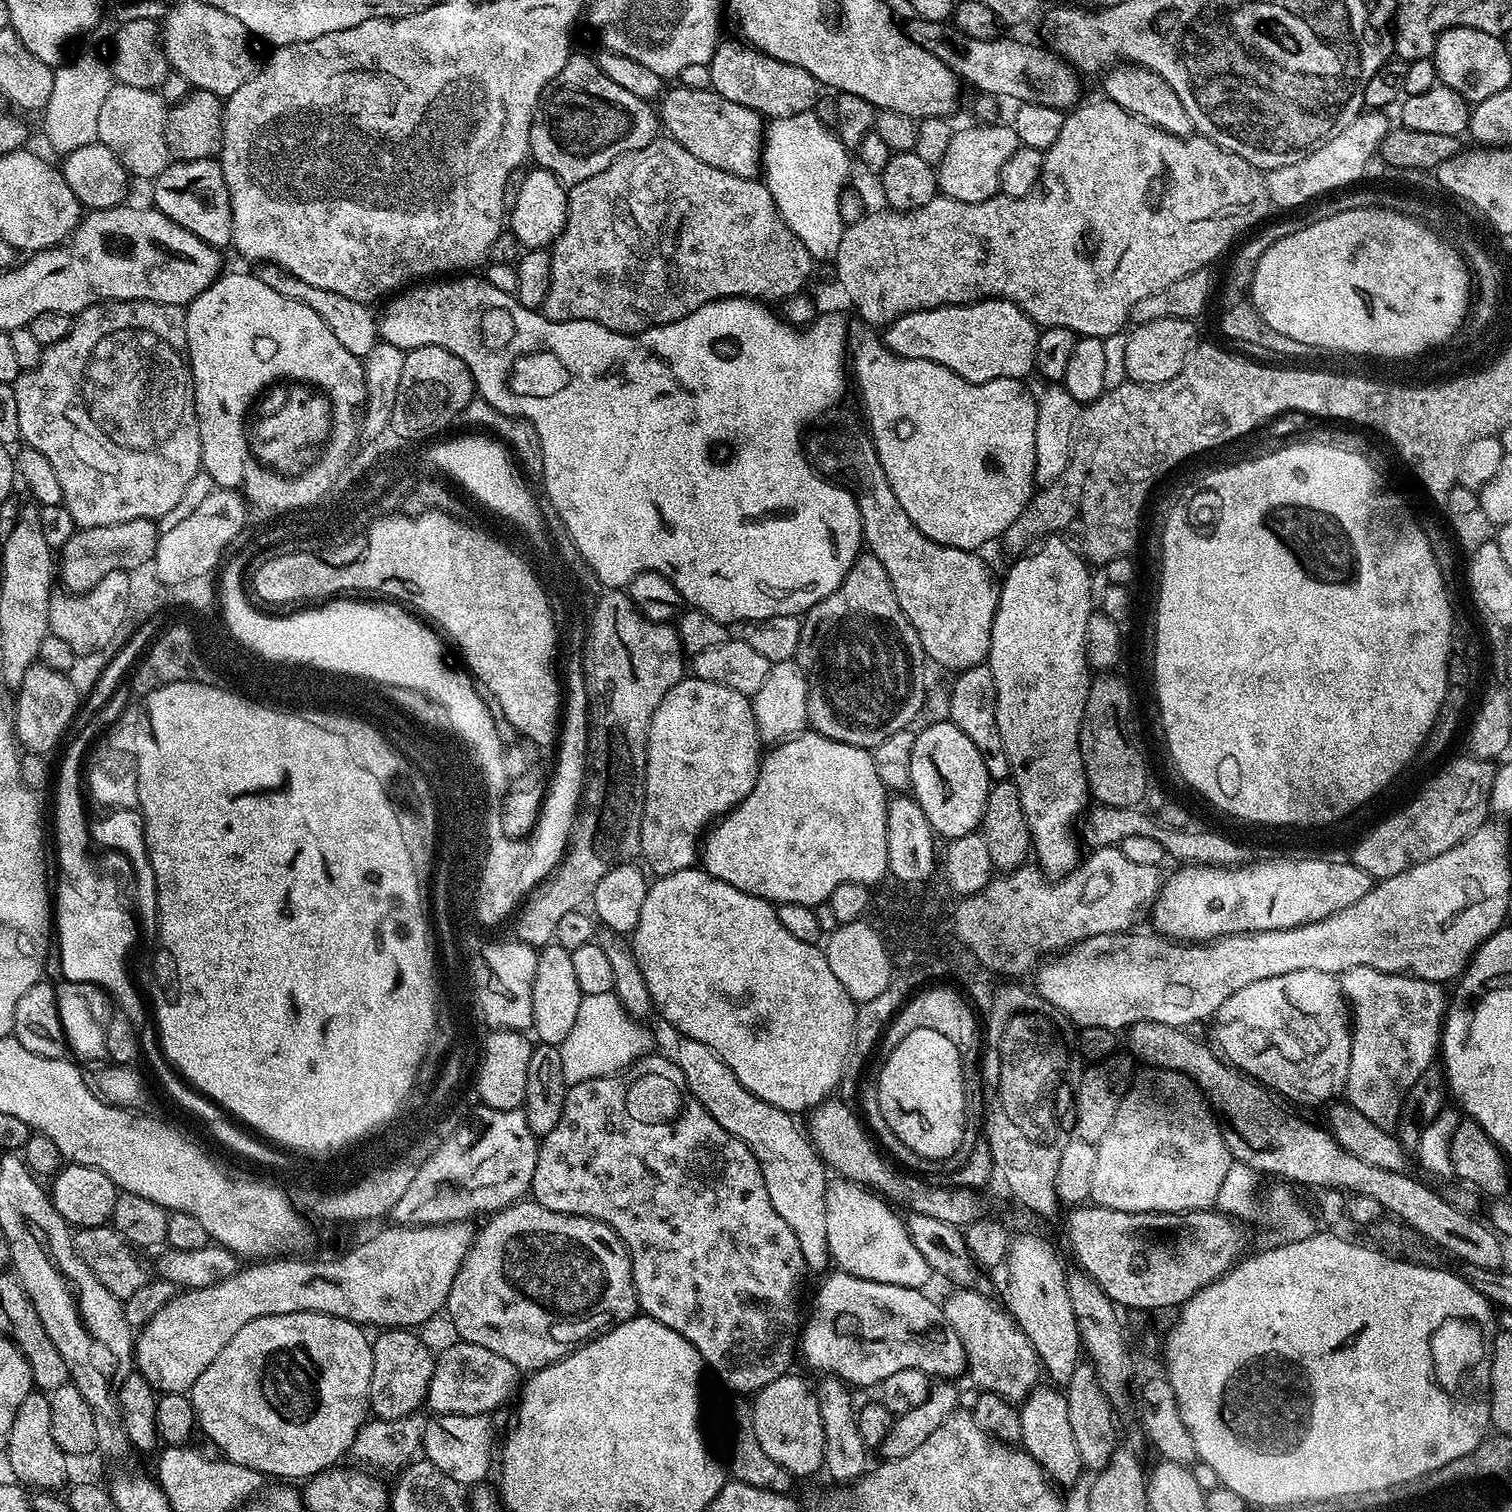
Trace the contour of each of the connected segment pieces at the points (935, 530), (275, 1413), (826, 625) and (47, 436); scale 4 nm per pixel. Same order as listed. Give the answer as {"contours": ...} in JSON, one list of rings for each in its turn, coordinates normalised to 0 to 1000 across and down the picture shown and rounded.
{"contours":[[[[584,224],[571,225],[566,230],[566,233],[563,233],[562,241],[566,243],[566,254],[571,261],[571,272],[574,274],[574,283],[577,294],[579,296],[581,303],[583,306],[583,311],[586,311],[586,316],[591,324],[591,329],[599,337],[602,345],[612,356],[624,360],[626,362],[640,362],[648,364],[650,360],[653,360],[656,356],[663,355],[665,350],[676,340],[684,327],[684,282],[685,281],[685,265],[683,260],[680,259],[677,251],[657,250],[655,253],[645,254],[638,251],[631,245],[626,242],[620,242],[620,239],[612,239],[610,237],[597,237],[587,231]]],[[[195,868],[194,869],[181,869],[176,872],[168,872],[149,888],[147,896],[134,906],[134,909],[126,919],[127,932],[130,936],[132,946],[136,950],[140,952],[146,958],[147,965],[155,967],[157,970],[163,970],[165,972],[172,974],[176,978],[186,976],[188,980],[200,980],[205,976],[216,974],[218,971],[224,969],[227,963],[229,964],[233,958],[233,954],[238,944],[242,941],[243,931],[243,917],[246,908],[246,890],[244,884],[241,884],[241,879],[237,876],[232,876],[223,870],[216,870],[210,868]]],[[[573,364],[569,364],[562,374],[560,382],[544,398],[530,407],[530,422],[525,435],[534,448],[534,478],[536,483],[552,491],[577,495],[589,485],[605,479],[606,473],[611,470],[611,428],[602,414],[602,409],[594,401],[591,388],[586,380],[586,374]]],[[[69,198],[60,201],[57,205],[54,205],[48,212],[46,221],[41,224],[41,226],[36,226],[31,228],[26,233],[26,239],[24,243],[20,243],[14,245],[13,249],[8,255],[9,258],[9,266],[12,266],[12,284],[13,285],[13,291],[18,296],[25,298],[25,300],[33,306],[35,309],[36,315],[41,323],[42,335],[46,337],[46,343],[49,343],[51,350],[62,349],[62,348],[75,348],[78,345],[86,345],[87,344],[99,344],[105,345],[107,340],[110,340],[114,335],[120,330],[120,326],[123,325],[123,321],[126,321],[126,316],[128,316],[134,312],[132,304],[134,303],[134,292],[132,292],[132,285],[131,284],[131,276],[130,276],[130,261],[128,261],[128,253],[127,252],[127,243],[124,241],[124,227],[123,226],[123,210],[122,204],[118,201],[105,201],[99,198]]]]}

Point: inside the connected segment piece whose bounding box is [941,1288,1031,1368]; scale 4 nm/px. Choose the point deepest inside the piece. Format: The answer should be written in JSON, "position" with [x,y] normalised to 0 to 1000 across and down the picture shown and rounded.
{"position":[649,877]}

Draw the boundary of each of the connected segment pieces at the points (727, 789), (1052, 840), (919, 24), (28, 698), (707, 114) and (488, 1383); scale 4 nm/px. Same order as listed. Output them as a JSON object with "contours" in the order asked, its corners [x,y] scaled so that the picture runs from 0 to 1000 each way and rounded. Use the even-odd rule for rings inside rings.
{"contours":[[[[453,448],[447,452],[438,462],[433,475],[426,496],[426,535],[425,536],[425,557],[423,563],[431,573],[431,579],[436,581],[448,575],[458,573],[462,569],[464,554],[477,540],[487,534],[499,522],[503,511],[504,489],[500,479],[497,462],[488,456],[475,454],[475,451],[467,451]]],[[[696,353],[685,364],[670,370],[672,371],[669,376],[663,381],[652,437],[657,446],[660,459],[660,483],[669,505],[668,515],[673,520],[673,525],[676,528],[676,538],[683,552],[685,571],[694,581],[703,581],[714,571],[716,561],[710,552],[710,546],[715,542],[721,529],[714,498],[714,481],[721,452],[718,413],[724,404],[724,392],[722,394],[720,374],[707,358],[706,360],[704,356]]],[[[603,12],[603,14],[599,16],[599,21],[604,30],[610,30],[612,36],[620,38],[620,41],[627,44],[640,58],[641,56],[648,61],[665,63],[667,66],[672,66],[671,67],[680,67],[684,64],[686,69],[702,73],[708,72],[715,65],[715,51],[708,42],[704,42],[692,31],[685,32],[683,29],[677,29],[675,26],[664,26],[665,25],[642,25],[632,21],[629,15],[608,12]],[[683,61],[685,63],[683,63]]],[[[24,438],[17,443],[13,455],[9,458],[9,483],[13,494],[16,497],[34,499],[40,492],[42,483],[50,477],[54,465],[54,458],[50,458],[47,446]]],[[[452,56],[441,59],[435,69],[435,79],[437,84],[444,92],[448,93],[450,96],[459,104],[466,107],[472,112],[479,112],[480,114],[485,115],[487,117],[499,118],[504,111],[505,96],[505,96],[505,79],[500,73],[496,73],[482,65],[478,65],[476,62],[470,58],[459,60]]],[[[302,886],[302,889],[296,889],[288,897],[287,909],[284,911],[282,931],[289,937],[295,935],[308,935],[309,937],[323,937],[336,929],[335,926],[342,923],[345,915],[345,907],[340,903],[340,901],[335,901],[332,896],[327,896],[327,893],[321,893],[321,890],[313,890],[311,888]]]]}

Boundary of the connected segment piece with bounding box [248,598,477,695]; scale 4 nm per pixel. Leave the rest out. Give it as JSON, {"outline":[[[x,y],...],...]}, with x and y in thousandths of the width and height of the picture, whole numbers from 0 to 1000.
{"outline":[[[222,396],[211,401],[202,401],[204,402],[202,405],[196,405],[194,407],[179,407],[173,405],[169,407],[169,410],[167,410],[167,413],[164,413],[164,415],[167,415],[167,418],[164,418],[164,423],[167,423],[167,426],[169,426],[169,429],[172,429],[172,431],[177,432],[177,434],[202,437],[206,439],[214,440],[214,442],[240,445],[242,449],[249,454],[272,452],[272,455],[280,456],[280,460],[282,458],[314,456],[315,453],[309,444],[304,441],[296,442],[296,437],[294,435],[294,424],[280,409],[276,409],[269,401],[262,398],[243,399],[241,397],[243,396]]]}

